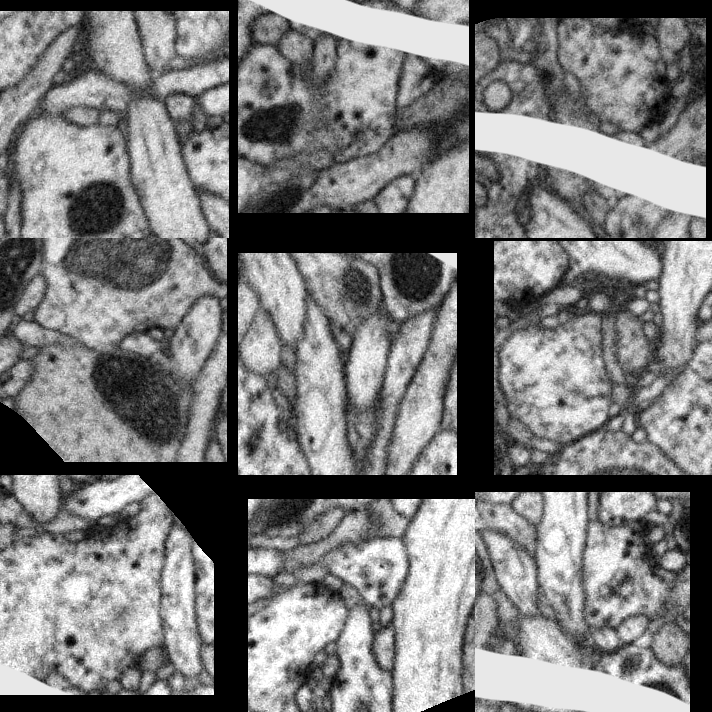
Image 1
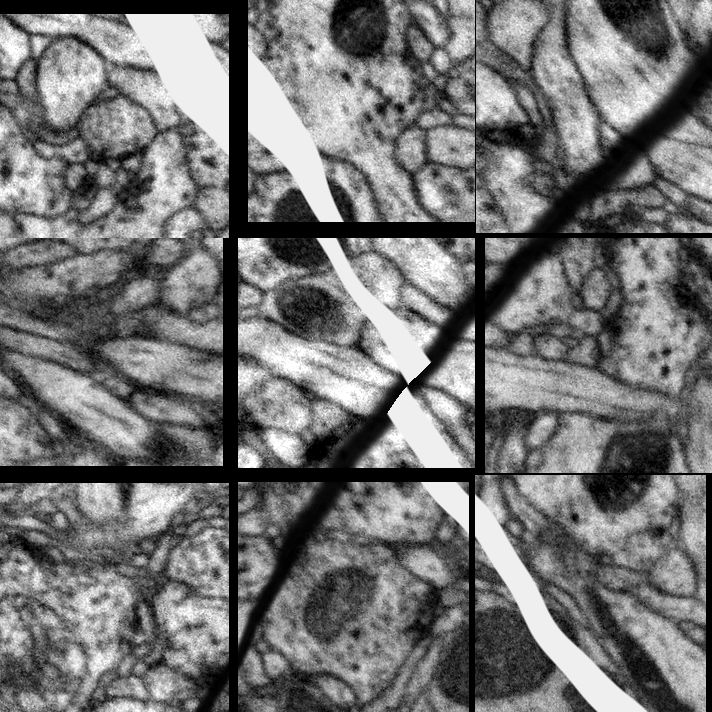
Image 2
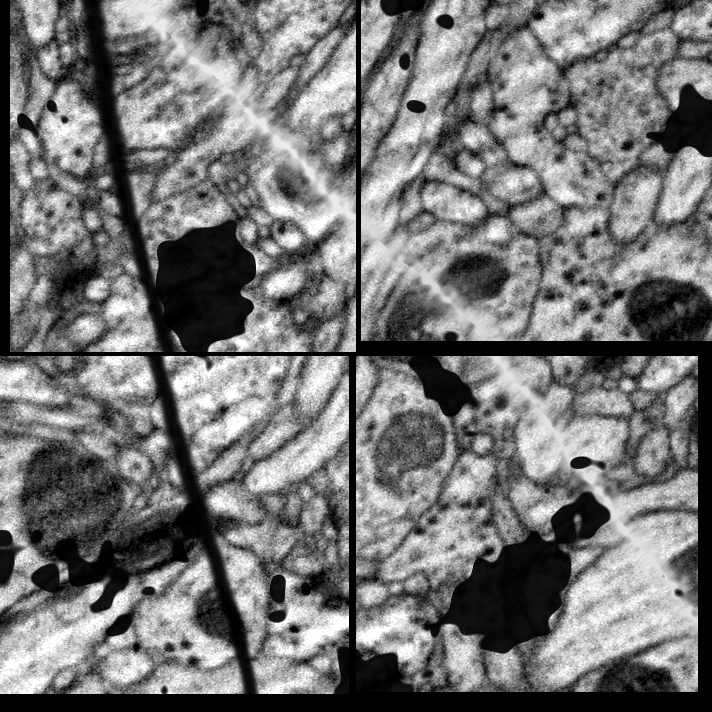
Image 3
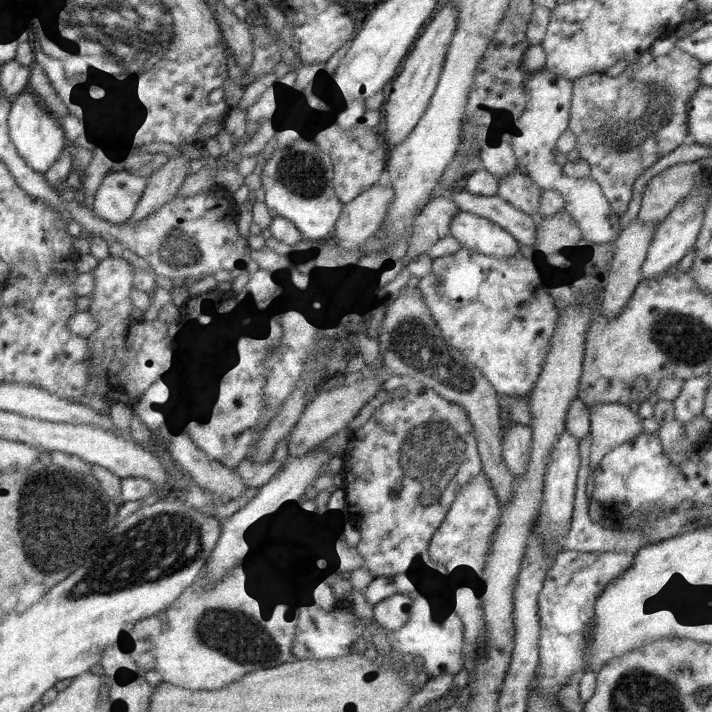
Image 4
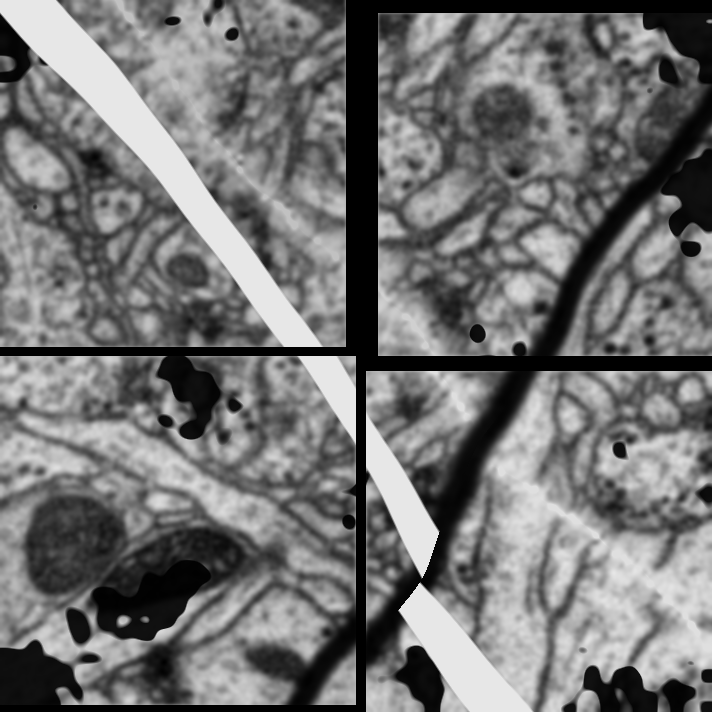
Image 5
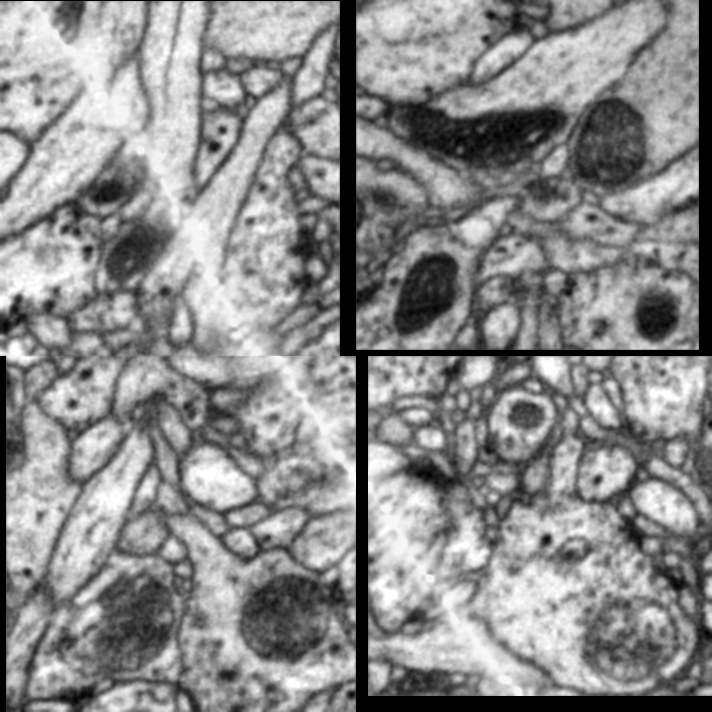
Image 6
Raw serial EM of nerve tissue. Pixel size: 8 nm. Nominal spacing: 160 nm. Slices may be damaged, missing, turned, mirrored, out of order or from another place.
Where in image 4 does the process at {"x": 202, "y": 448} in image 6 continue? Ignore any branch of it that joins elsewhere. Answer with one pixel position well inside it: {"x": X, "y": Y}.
{"x": 469, "y": 231}

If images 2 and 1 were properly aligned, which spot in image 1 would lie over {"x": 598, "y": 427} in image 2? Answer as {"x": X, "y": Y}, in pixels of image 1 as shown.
{"x": 127, "y": 161}

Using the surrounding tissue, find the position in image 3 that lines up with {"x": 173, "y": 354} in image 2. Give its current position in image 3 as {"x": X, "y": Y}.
{"x": 365, "y": 166}

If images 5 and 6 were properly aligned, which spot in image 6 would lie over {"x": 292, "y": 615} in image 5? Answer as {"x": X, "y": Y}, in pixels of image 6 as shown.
{"x": 411, "y": 94}

